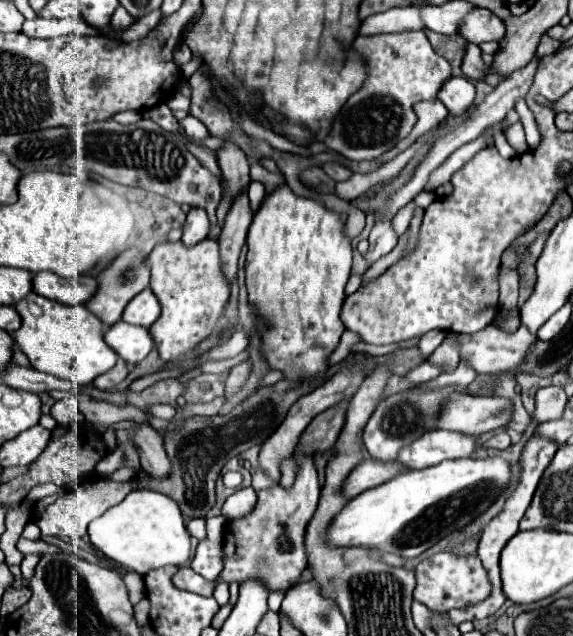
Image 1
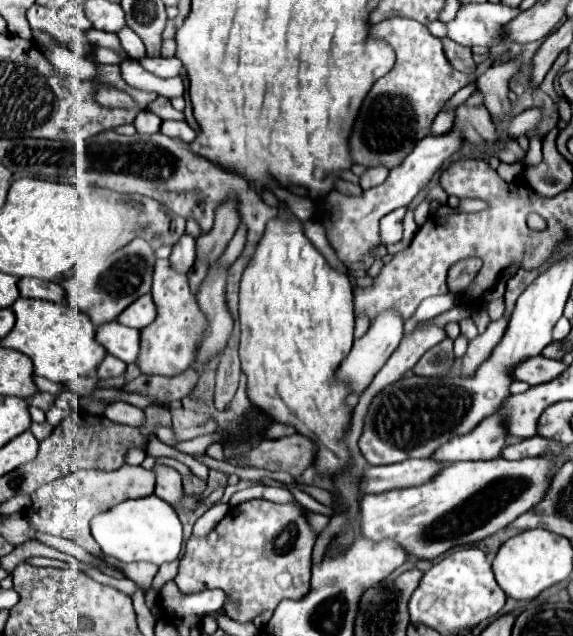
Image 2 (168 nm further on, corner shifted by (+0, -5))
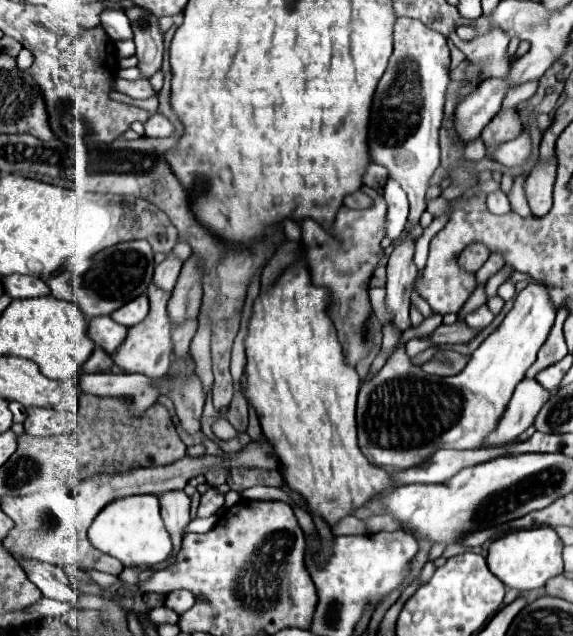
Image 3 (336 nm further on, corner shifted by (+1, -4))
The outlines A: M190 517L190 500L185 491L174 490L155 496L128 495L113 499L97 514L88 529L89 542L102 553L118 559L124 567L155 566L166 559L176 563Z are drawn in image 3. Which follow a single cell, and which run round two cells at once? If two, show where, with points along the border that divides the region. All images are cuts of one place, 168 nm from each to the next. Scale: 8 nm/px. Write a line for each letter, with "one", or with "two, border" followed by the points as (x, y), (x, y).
A: two, border (158, 496), (159, 514), (170, 537), (172, 546), (168, 558)

